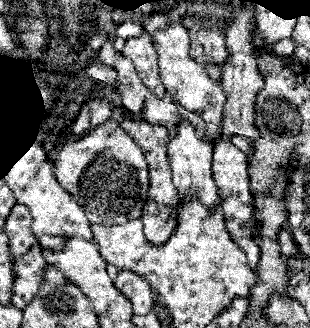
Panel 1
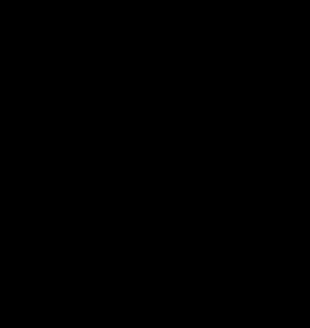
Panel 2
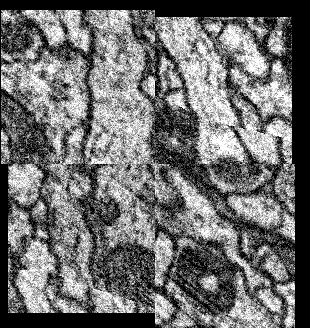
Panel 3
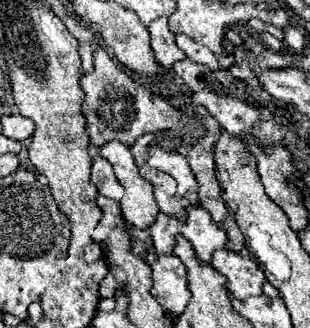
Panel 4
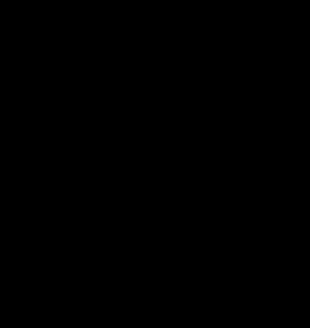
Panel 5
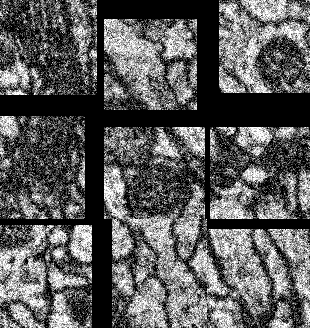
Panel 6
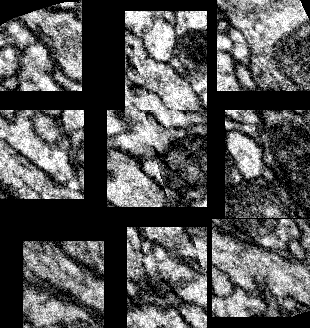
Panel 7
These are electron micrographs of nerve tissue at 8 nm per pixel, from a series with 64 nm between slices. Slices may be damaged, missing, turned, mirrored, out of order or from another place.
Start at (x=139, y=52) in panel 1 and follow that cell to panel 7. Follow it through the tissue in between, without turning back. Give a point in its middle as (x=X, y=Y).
(x=35, y=84)

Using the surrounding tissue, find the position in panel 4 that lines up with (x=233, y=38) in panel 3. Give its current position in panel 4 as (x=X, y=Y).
(x=248, y=281)

